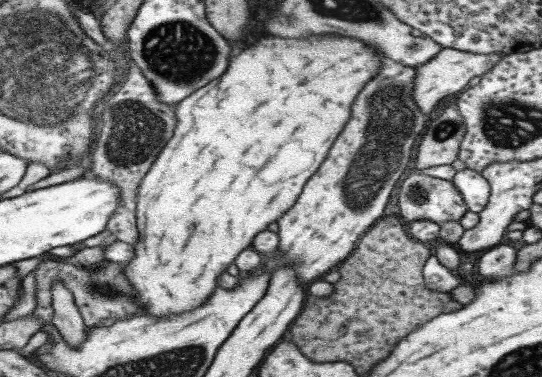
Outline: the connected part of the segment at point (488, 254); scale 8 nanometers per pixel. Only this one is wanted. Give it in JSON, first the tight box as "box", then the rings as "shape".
{"box":[477,243,517,280],"shape":[[[502,243],[491,247],[491,250],[487,249],[477,264],[479,274],[491,280],[511,274],[515,264],[515,254],[517,250],[513,246]]]}

